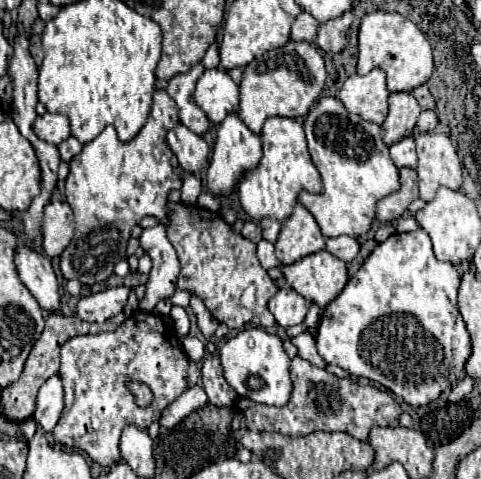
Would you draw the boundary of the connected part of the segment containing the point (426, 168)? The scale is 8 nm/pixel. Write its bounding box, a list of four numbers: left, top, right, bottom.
[415,132,463,202]

